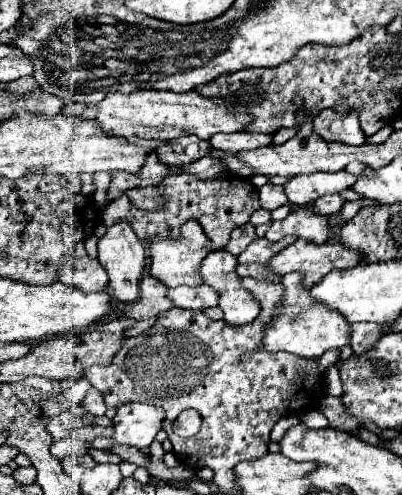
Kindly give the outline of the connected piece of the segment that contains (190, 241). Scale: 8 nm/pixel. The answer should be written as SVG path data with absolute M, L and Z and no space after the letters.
M188 219L186 223L182 223L178 239L168 237L162 241L150 241L148 249L150 249L150 275L156 277L158 281L162 281L166 287L178 287L178 285L194 287L194 285L202 283L198 279L198 263L210 253L210 241L206 239L198 221Z

